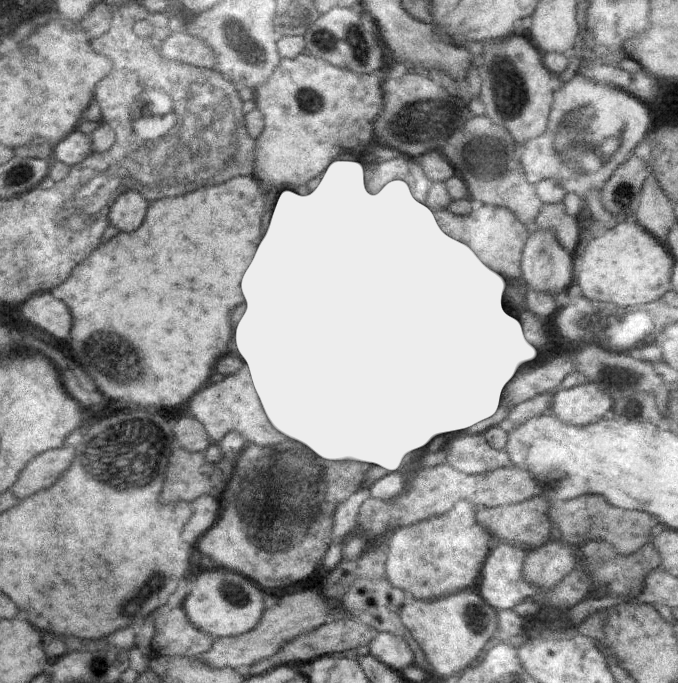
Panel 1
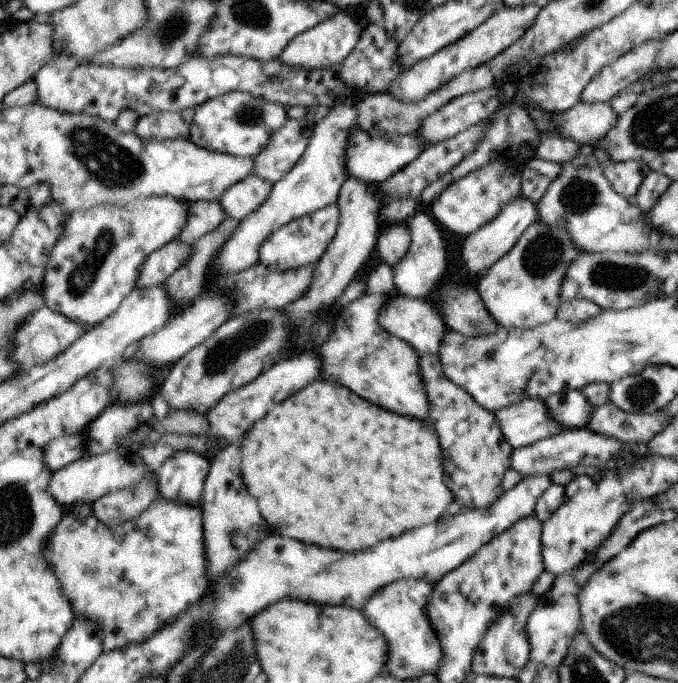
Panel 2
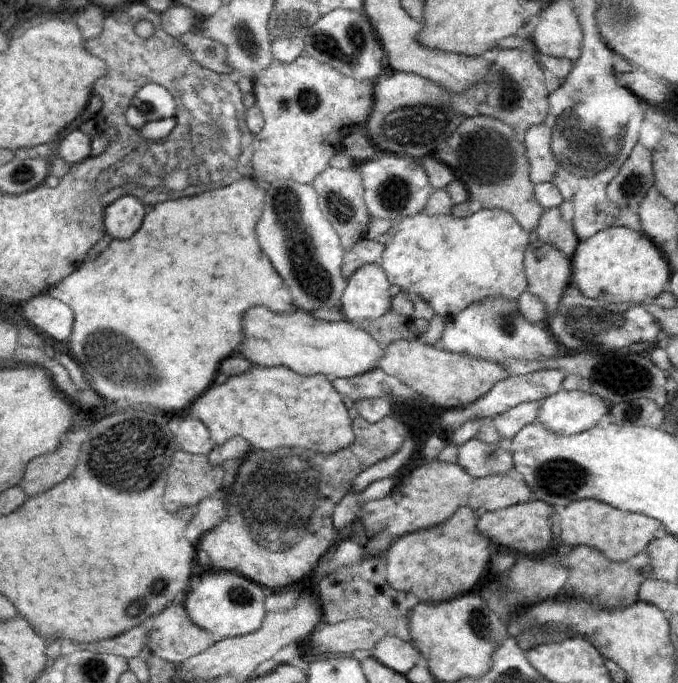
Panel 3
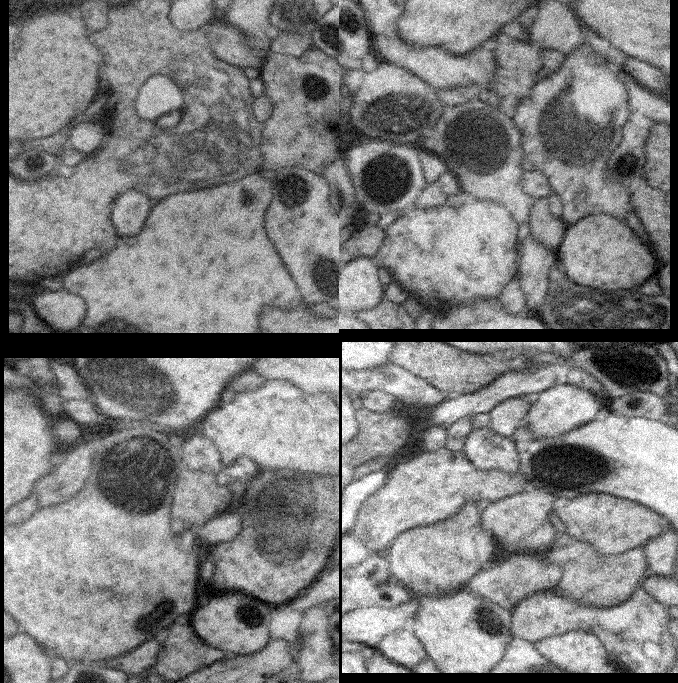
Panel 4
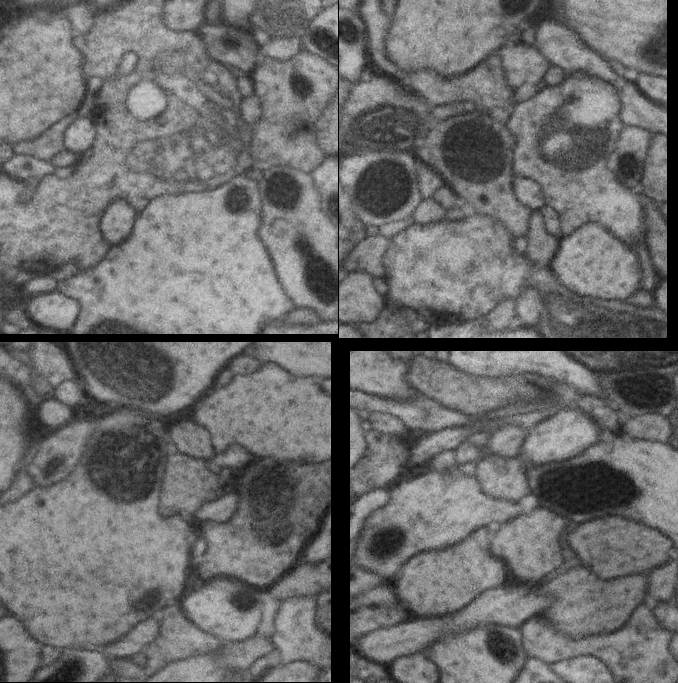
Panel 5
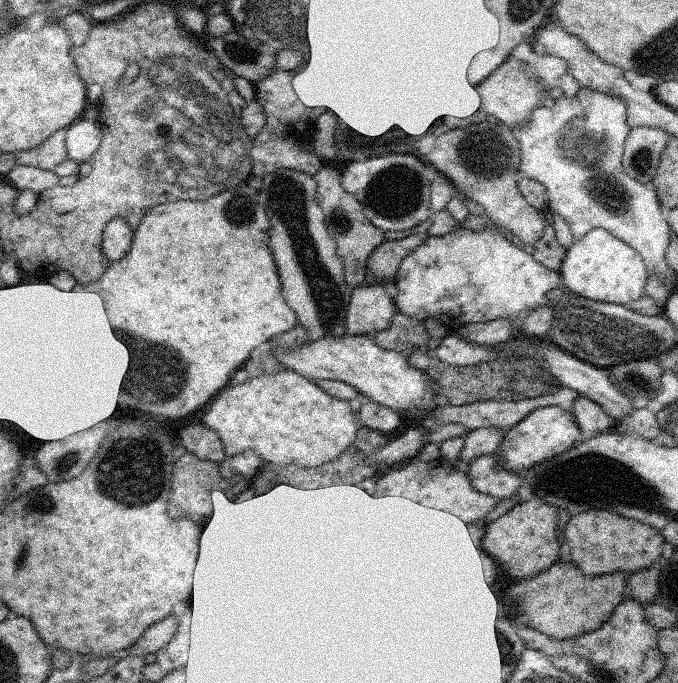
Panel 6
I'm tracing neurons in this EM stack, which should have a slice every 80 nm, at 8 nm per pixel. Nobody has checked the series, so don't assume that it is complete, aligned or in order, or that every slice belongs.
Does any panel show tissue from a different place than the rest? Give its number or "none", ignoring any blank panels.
2

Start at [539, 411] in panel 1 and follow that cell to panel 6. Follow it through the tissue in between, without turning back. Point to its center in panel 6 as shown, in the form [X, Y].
[480, 442]

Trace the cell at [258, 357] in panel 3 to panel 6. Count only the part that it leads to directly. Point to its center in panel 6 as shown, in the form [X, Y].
[385, 377]

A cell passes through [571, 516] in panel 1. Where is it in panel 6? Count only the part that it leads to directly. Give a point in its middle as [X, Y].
[602, 542]

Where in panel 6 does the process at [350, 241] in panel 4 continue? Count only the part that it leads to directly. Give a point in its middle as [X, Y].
[385, 264]

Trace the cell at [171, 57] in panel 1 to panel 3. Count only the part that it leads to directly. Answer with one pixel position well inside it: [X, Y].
[212, 55]

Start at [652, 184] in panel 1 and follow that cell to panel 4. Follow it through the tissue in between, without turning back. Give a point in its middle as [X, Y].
[664, 233]

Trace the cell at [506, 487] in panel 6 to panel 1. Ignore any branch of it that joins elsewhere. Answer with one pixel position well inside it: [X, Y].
[470, 454]

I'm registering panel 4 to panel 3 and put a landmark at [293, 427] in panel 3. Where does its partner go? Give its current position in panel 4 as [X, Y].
[297, 443]

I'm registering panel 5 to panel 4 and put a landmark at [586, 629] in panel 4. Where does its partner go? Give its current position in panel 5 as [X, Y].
[594, 649]

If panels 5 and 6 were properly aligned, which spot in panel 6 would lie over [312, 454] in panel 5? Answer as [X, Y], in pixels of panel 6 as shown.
[320, 455]

